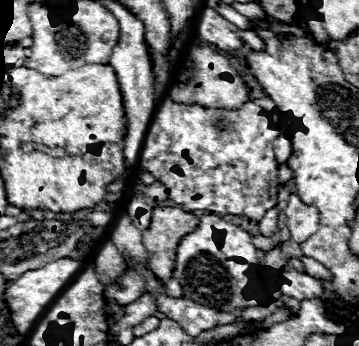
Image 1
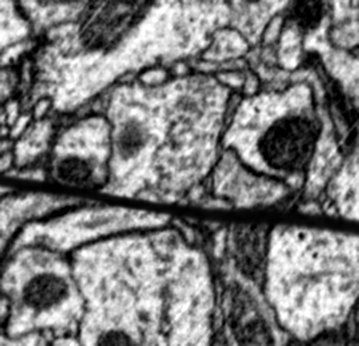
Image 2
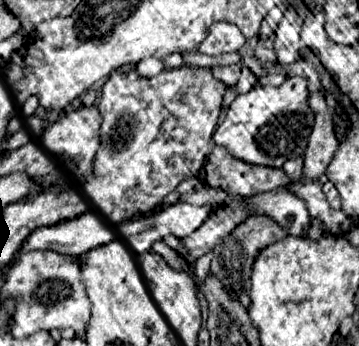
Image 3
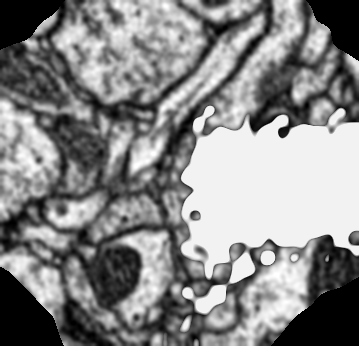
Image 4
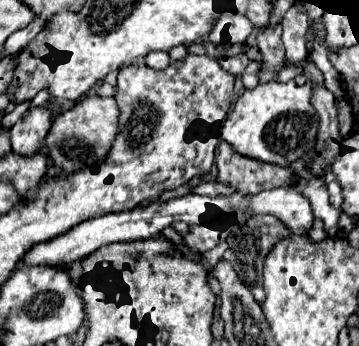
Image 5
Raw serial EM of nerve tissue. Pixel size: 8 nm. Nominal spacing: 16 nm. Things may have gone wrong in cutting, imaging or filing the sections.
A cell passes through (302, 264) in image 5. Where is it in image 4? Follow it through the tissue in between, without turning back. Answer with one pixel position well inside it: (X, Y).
(6, 161)

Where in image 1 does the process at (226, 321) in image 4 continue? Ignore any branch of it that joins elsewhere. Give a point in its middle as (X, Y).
(302, 222)

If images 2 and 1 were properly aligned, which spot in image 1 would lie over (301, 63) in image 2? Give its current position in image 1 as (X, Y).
(287, 298)

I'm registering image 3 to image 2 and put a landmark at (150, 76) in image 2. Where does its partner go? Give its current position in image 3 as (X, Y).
(146, 68)

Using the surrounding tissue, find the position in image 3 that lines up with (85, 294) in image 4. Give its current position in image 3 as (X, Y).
(320, 136)

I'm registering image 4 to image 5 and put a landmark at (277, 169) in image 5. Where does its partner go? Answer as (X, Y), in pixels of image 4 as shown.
(105, 236)

